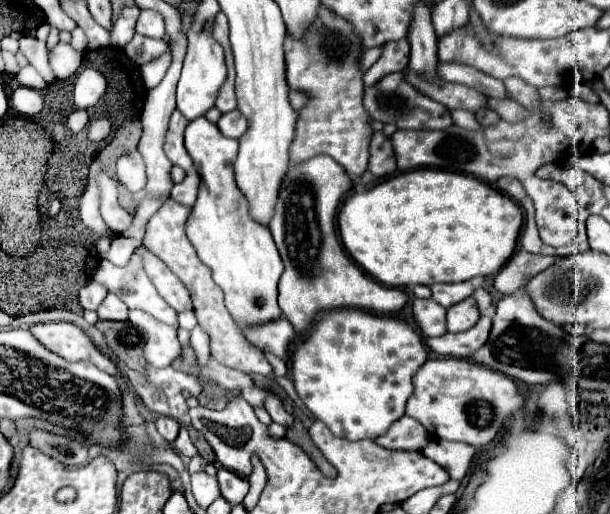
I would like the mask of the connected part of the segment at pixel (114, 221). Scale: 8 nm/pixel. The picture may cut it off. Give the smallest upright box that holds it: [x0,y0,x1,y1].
[99,175,131,233]

